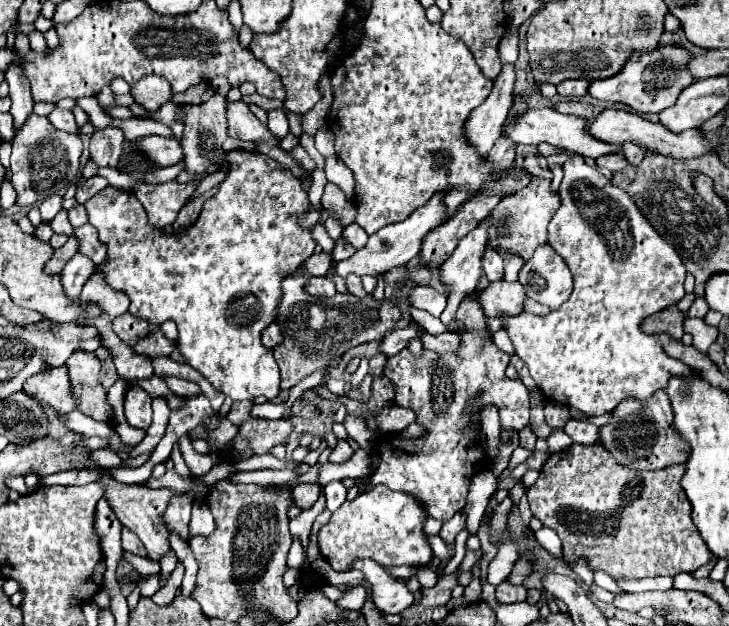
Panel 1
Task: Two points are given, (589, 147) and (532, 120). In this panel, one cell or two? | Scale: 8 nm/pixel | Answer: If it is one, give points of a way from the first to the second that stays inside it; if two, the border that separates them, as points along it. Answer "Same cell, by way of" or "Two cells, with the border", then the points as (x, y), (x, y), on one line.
Same cell, by way of (561, 123)

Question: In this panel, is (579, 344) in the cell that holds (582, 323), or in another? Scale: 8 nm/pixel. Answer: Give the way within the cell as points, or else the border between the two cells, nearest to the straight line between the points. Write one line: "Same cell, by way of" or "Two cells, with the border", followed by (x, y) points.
Same cell, by way of (574, 344)

